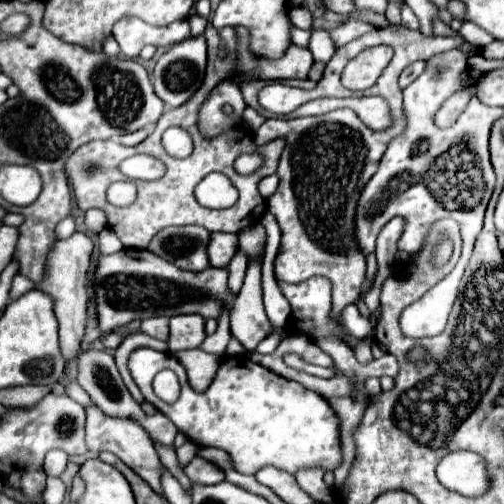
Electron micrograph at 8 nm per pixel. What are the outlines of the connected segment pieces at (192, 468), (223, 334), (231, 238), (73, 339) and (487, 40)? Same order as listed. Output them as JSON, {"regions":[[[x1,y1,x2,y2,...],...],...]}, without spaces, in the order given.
{"regions":[[[198,455,184,467,184,473,190,477,192,483,200,483,200,485,214,485,224,481,224,471]],[[226,307,218,317,218,329,212,335,207,335,200,347,207,353,225,354,231,337,229,310]],[[212,233,208,245,208,257,212,267,228,267,230,259,238,251,238,235,236,233]],[[74,233,64,241,56,241,46,261,46,279,38,285,40,291,54,297,54,313,60,323,60,349,62,349,62,355,68,355,68,361,78,357,80,343,84,339,86,309,90,301,86,293,86,279,88,279,92,249,94,249,94,243,86,233]],[[464,23,462,29,460,29,460,35,462,35,470,45,474,45,474,47,478,47,478,49,482,49,482,47,486,47,486,45,490,45,490,43,494,41,494,37,492,37,490,33,486,33,482,27,472,25,472,23]]]}

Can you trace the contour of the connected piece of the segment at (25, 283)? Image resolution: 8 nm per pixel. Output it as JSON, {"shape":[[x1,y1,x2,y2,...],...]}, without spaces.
{"shape":[[18,273,16,277,13,278,11,289,10,289,10,298,18,299,18,297,22,297,24,293,28,293,30,289,34,289,36,287,36,283,32,283,30,279,26,279,26,275,22,275,22,273]]}

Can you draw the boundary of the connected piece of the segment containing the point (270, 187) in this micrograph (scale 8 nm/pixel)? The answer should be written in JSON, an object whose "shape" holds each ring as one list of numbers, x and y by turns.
{"shape":[[270,175,270,177,264,177,264,179,260,181,260,195,262,195,264,199,268,199,270,195,274,195,276,187,278,187,278,175]]}

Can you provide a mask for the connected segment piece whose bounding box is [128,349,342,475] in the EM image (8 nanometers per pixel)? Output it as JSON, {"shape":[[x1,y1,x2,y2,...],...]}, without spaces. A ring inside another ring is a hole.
{"shape":[[136,349,130,355,128,369,146,401,170,417,170,421,184,431,190,441,228,451,238,473,254,475,258,469,274,465,296,475,302,469,334,471,342,463,340,423,330,403,322,395,272,373,246,355,226,357,220,363,212,385,204,393,196,393,188,385,182,363,168,351],[162,369,172,369,182,385,182,395,170,405,158,399,152,391,152,379]]}

